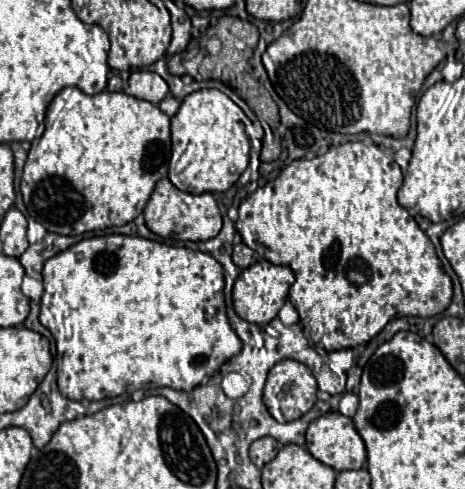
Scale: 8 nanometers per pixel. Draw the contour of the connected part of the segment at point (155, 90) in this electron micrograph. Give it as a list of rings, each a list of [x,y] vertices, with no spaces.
[[[136,70],[130,74],[128,94],[134,98],[142,98],[152,104],[158,104],[170,94],[170,90],[168,90],[168,84],[156,72]]]

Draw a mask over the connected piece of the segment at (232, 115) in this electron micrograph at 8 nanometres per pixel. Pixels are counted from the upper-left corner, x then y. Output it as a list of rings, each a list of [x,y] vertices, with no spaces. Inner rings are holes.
[[[220,90],[188,94],[171,118],[171,156],[168,178],[184,192],[226,192],[248,168],[250,140],[246,142],[244,112]]]

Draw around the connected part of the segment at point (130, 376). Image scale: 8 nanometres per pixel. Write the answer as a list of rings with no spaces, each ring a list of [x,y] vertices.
[[[98,236],[90,240],[82,240],[68,250],[52,256],[44,262],[42,270],[44,278],[44,296],[42,296],[42,308],[40,308],[39,320],[42,326],[46,326],[54,340],[56,340],[57,354],[55,362],[57,365],[57,385],[60,392],[70,400],[102,400],[102,398],[114,398],[124,392],[134,392],[140,388],[156,388],[156,386],[168,386],[182,392],[192,392],[198,384],[214,376],[218,368],[236,356],[242,350],[242,340],[238,334],[230,328],[228,316],[226,316],[226,304],[224,299],[224,268],[218,264],[210,254],[206,252],[194,252],[190,248],[182,246],[167,246],[162,242],[146,240],[142,236]]]

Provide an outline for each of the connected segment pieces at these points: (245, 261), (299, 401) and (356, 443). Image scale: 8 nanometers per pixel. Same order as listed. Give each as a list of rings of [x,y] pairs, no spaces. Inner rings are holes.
[[[238,242],[234,246],[234,254],[232,254],[232,260],[238,268],[248,268],[252,262],[254,262],[254,250],[250,250],[244,242]]]
[[[280,360],[268,372],[264,404],[278,422],[304,416],[316,402],[318,384],[308,366],[296,360]]]
[[[340,412],[322,414],[322,416],[318,416],[316,420],[310,422],[308,432],[306,432],[306,448],[310,450],[310,454],[316,460],[334,468],[336,472],[356,470],[356,468],[362,468],[366,464],[366,448],[364,448],[360,434],[356,432],[352,418],[342,416]]]

